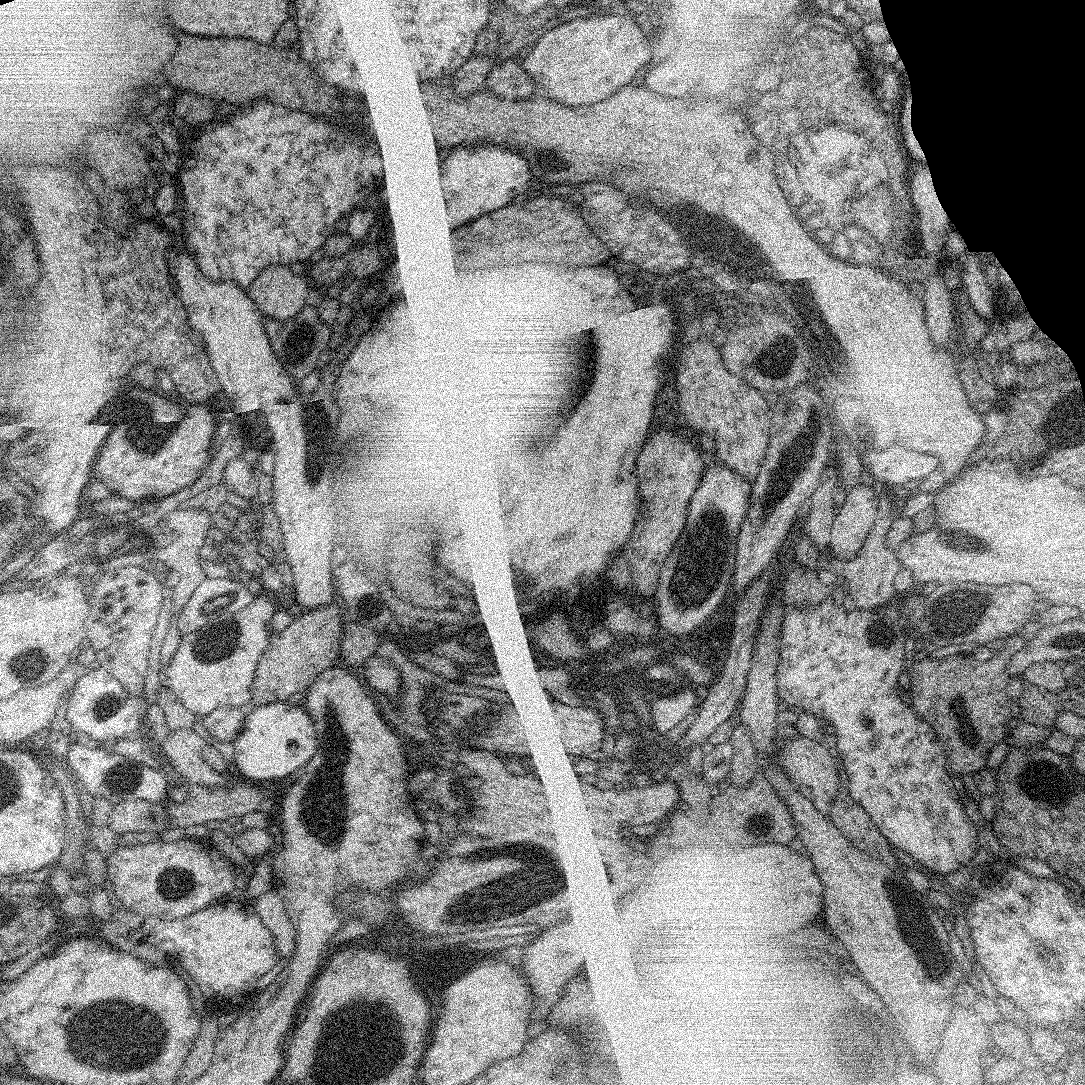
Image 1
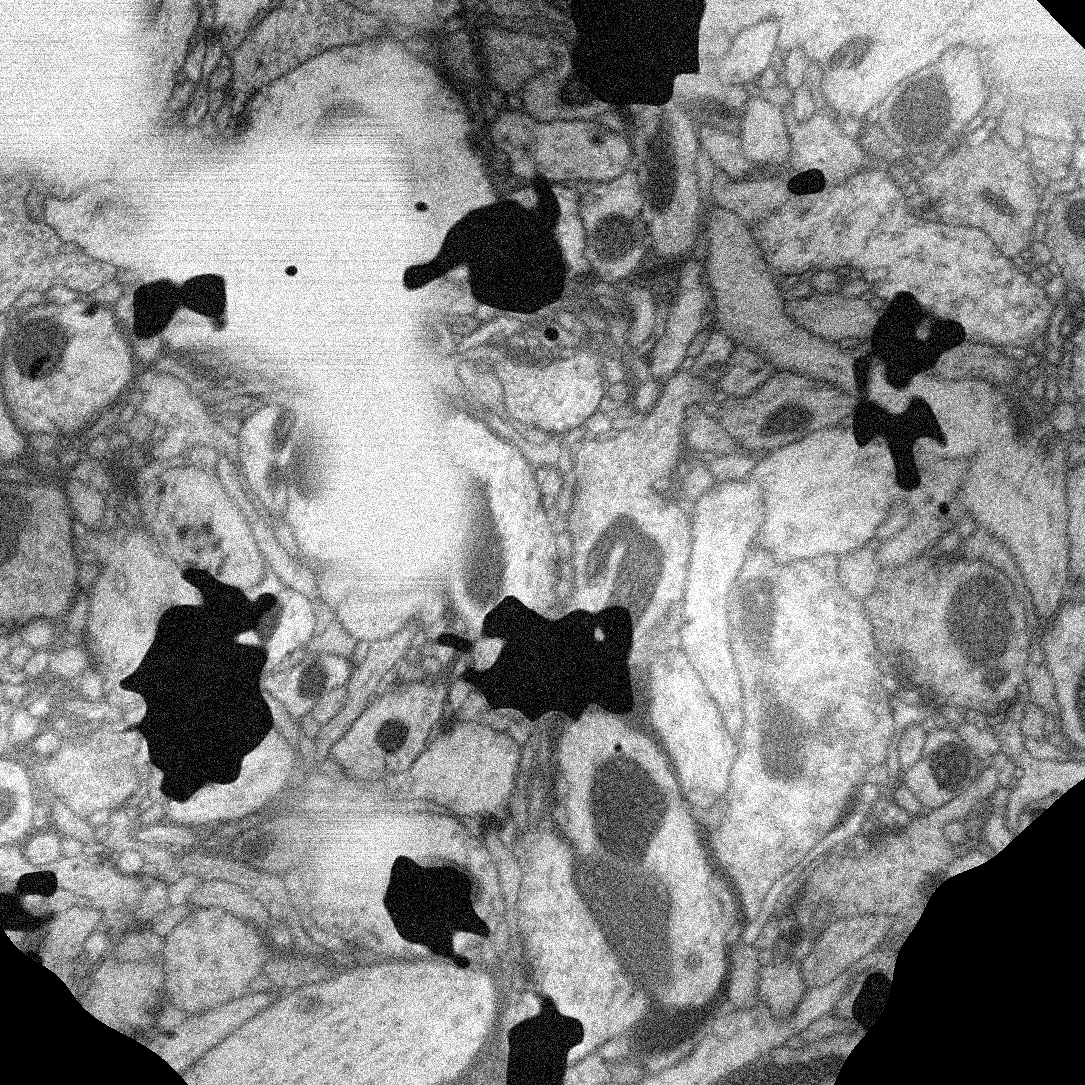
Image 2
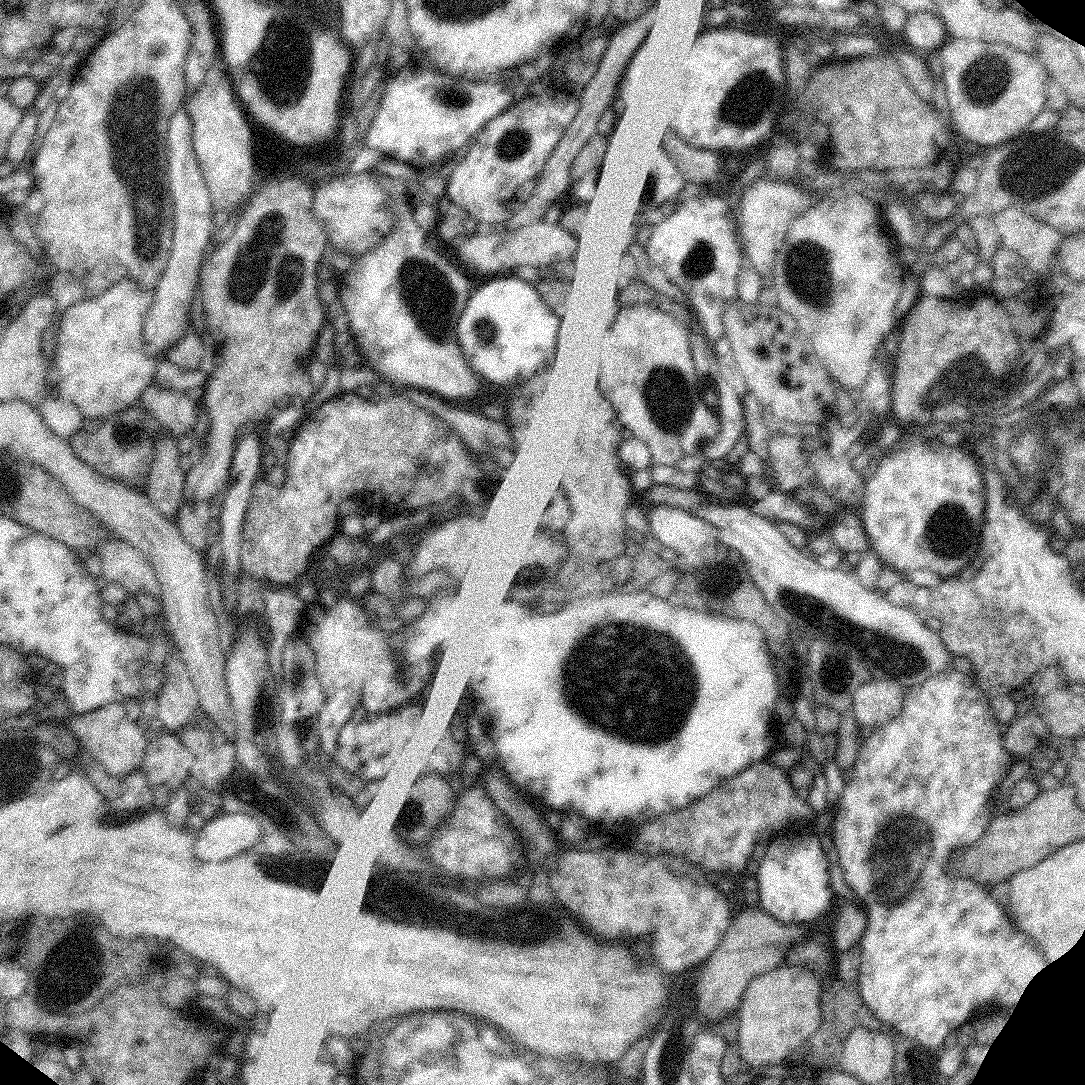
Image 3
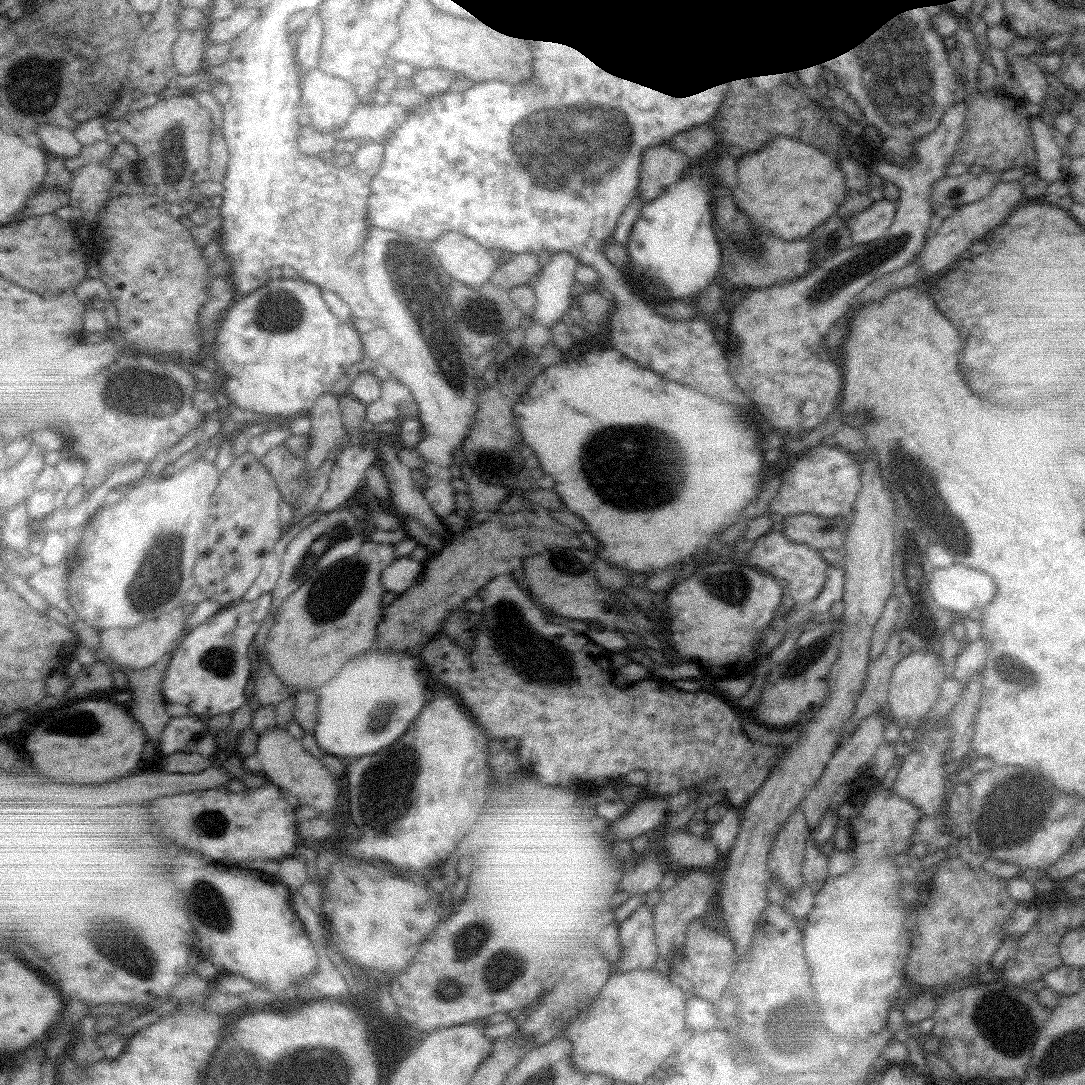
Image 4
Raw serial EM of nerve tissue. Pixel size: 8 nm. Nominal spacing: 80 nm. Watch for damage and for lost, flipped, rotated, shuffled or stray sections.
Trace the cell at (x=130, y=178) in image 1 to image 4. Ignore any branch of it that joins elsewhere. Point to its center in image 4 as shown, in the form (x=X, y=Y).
(x=330, y=102)

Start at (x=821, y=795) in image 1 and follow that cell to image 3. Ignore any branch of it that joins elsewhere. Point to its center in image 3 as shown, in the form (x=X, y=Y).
(x=119, y=562)

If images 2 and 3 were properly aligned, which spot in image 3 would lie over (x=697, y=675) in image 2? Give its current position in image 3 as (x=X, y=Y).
(x=202, y=175)

